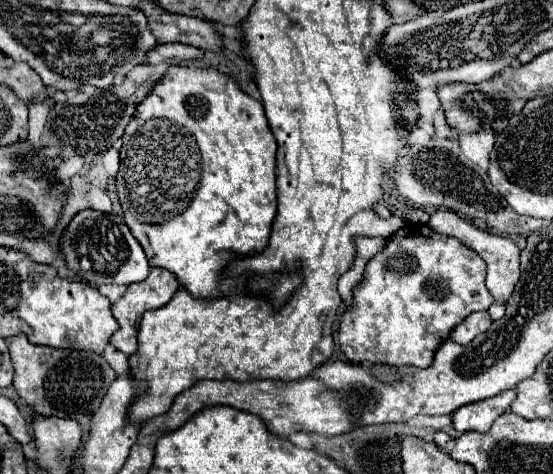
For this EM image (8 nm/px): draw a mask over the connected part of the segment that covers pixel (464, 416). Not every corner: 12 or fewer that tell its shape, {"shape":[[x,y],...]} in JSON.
{"shape":[[516,391],[464,405],[452,415],[460,433],[484,433],[510,409]]}

